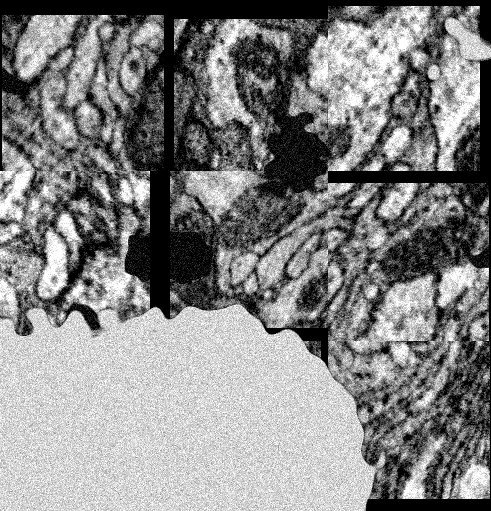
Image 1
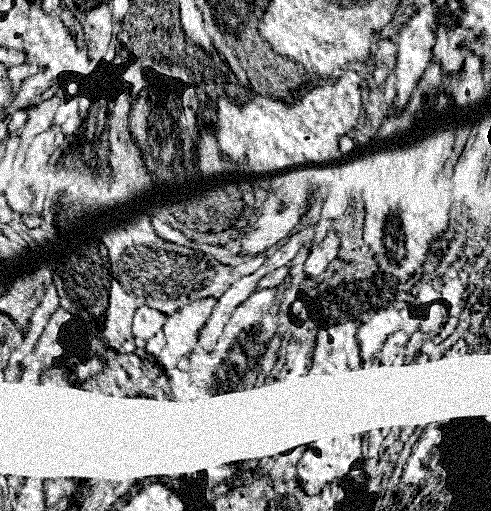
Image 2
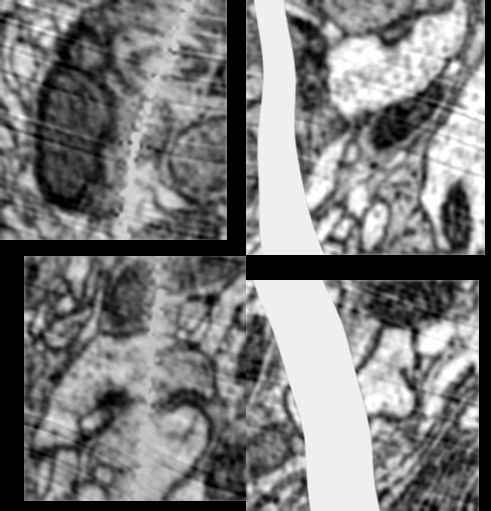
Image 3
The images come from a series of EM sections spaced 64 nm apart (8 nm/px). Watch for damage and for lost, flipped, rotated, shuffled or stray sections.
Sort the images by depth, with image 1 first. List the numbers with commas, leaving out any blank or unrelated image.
1, 2, 3

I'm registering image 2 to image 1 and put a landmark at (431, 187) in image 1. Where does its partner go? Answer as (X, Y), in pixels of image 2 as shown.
(353, 242)

